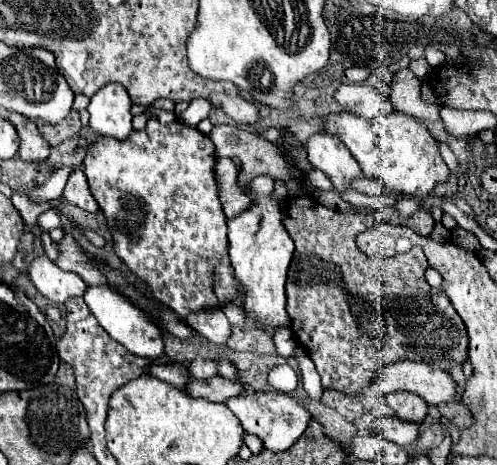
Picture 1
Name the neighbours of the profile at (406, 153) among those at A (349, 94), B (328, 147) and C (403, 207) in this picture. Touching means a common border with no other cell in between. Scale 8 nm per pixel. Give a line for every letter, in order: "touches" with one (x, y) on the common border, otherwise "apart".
A: touches (368, 117)
B: touches (347, 148)
C: touches (412, 195)

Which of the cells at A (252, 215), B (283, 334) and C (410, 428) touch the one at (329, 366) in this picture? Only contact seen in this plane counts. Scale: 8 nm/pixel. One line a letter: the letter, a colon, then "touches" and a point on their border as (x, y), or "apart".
A: touches (290, 263)
B: touches (294, 335)
C: apart

